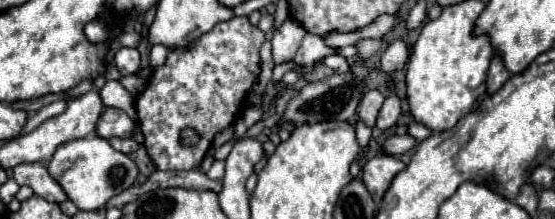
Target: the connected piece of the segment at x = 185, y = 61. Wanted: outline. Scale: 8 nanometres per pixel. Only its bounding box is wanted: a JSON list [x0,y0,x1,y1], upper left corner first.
[136,16,264,170]

